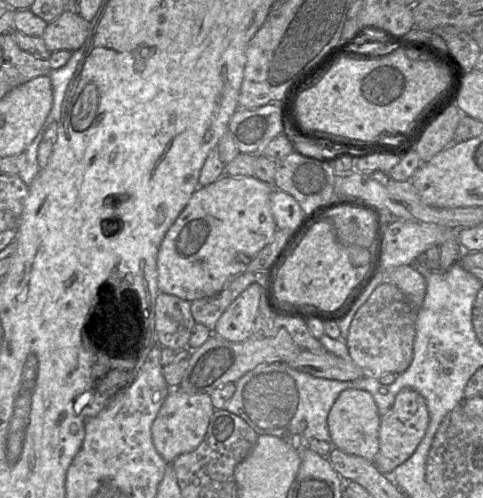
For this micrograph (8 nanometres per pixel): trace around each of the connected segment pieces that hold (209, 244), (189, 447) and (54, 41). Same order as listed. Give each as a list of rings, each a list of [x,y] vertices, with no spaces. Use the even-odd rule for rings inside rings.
[[[224,174],[214,183],[198,187],[166,233],[157,256],[158,289],[192,302],[221,292],[232,277],[246,272],[251,259],[270,244],[278,229],[270,207],[273,185],[256,177]]]
[[[181,388],[170,389],[151,428],[154,446],[165,462],[172,464],[177,457],[194,451],[200,445],[214,411],[208,394],[193,395]]]
[[[67,8],[58,18],[48,23],[41,38],[50,52],[81,49],[91,33],[91,23],[75,8]]]

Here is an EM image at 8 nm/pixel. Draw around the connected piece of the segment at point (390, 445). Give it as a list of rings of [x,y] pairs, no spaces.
[[[402,389],[395,397],[394,403],[388,412],[381,417],[379,428],[379,449],[373,464],[384,475],[404,463],[416,450],[423,439],[430,416],[425,399],[415,390]]]

